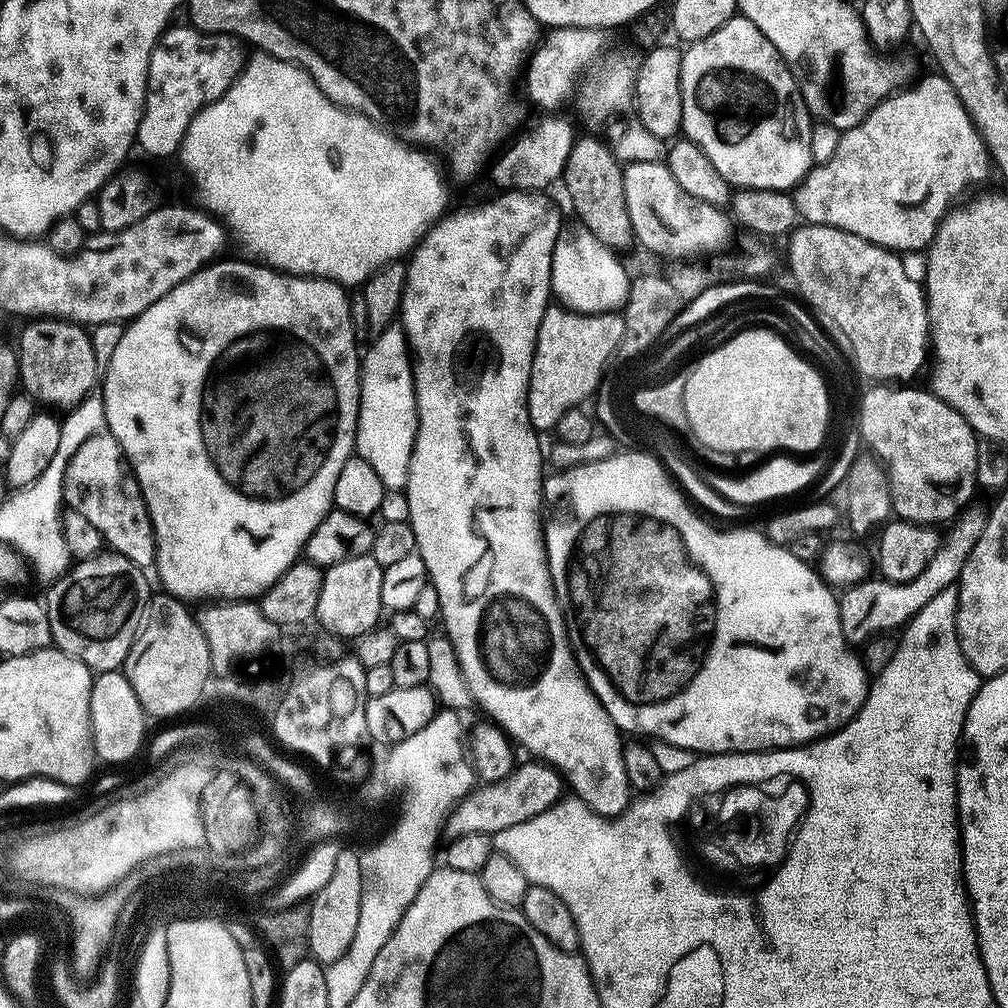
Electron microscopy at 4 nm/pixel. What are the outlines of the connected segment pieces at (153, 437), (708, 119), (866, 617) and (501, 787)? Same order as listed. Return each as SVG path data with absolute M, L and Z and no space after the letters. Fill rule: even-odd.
M213 262L193 274L189 280L183 280L174 290L167 292L154 306L145 308L142 315L136 317L125 327L122 334L122 342L118 342L118 347L114 349L114 358L110 358L108 367L102 376L102 391L104 393L104 405L106 406L106 418L104 423L107 431L112 433L112 437L118 441L124 451L124 457L132 466L132 472L136 475L136 480L140 483L140 489L144 495L144 501L148 507L148 513L152 519L152 529L156 535L156 562L154 572L160 575L160 580L164 583L163 591L167 595L175 596L177 600L193 602L192 600L208 600L204 602L248 602L253 598L263 597L265 591L273 584L278 582L278 578L292 564L301 559L304 551L304 545L308 543L310 534L322 522L322 518L333 507L332 495L334 494L334 482L338 478L338 470L348 461L349 456L353 455L356 446L356 423L360 413L360 362L361 357L356 356L357 332L352 329L352 319L350 318L350 306L348 305L349 293L344 293L345 289L334 280L318 280L315 278L305 278L303 276L294 276L285 274L279 270L273 270L267 266L261 266L259 263L254 265L249 271L242 271L234 268L233 271L220 264ZM233 285L252 288L252 292L246 290L236 295L230 295L229 289Z
M743 14L731 16L721 28L714 30L714 34L689 43L683 49L682 122L680 123L683 135L694 141L702 150L702 154L706 154L706 158L710 158L710 162L714 162L714 170L718 170L718 174L722 174L722 178L729 186L735 186L737 189L765 188L775 192L788 192L795 189L796 185L807 176L808 171L814 166L810 154L810 134L812 133L813 123L813 117L804 104L800 87L797 86L791 70L788 69L788 63L780 57L778 50L770 42L770 38L766 38L766 34L762 34L762 30L758 30L758 26L754 26L754 22L750 22Z
M974 506L964 508L960 515L947 525L948 533L943 533L936 553L930 558L926 570L918 574L918 578L907 580L904 584L894 584L883 578L869 578L851 585L838 600L844 639L853 646L859 646L863 640L871 638L872 632L888 632L896 627L899 629L916 616L918 610L922 610L922 606L926 606L926 602L930 602L930 598L938 594L938 590L953 587L966 566L966 558L970 558L970 550L974 550L978 538L982 538L982 530L987 521L988 512L985 509Z
M529 761L522 765L519 763L506 778L492 784L483 783L469 792L445 820L445 837L451 840L470 833L495 836L502 830L509 829L510 826L528 821L530 817L544 812L561 799L564 780L560 773L543 761Z

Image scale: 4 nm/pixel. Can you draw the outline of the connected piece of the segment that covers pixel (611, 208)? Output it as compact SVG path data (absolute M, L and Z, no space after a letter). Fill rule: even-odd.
M592 136L585 140L577 139L568 155L562 184L568 187L572 208L576 211L575 219L586 230L590 230L598 242L613 250L633 247L634 237L624 193L624 168L609 145L607 148L602 141L595 140Z

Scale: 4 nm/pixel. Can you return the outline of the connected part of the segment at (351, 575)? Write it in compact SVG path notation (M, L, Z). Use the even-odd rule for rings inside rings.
M370 554L351 556L337 564L323 569L324 581L322 594L318 594L318 606L315 619L328 632L336 636L352 636L359 638L372 631L381 623L380 612L384 608L382 602L382 574L385 568L378 566Z

